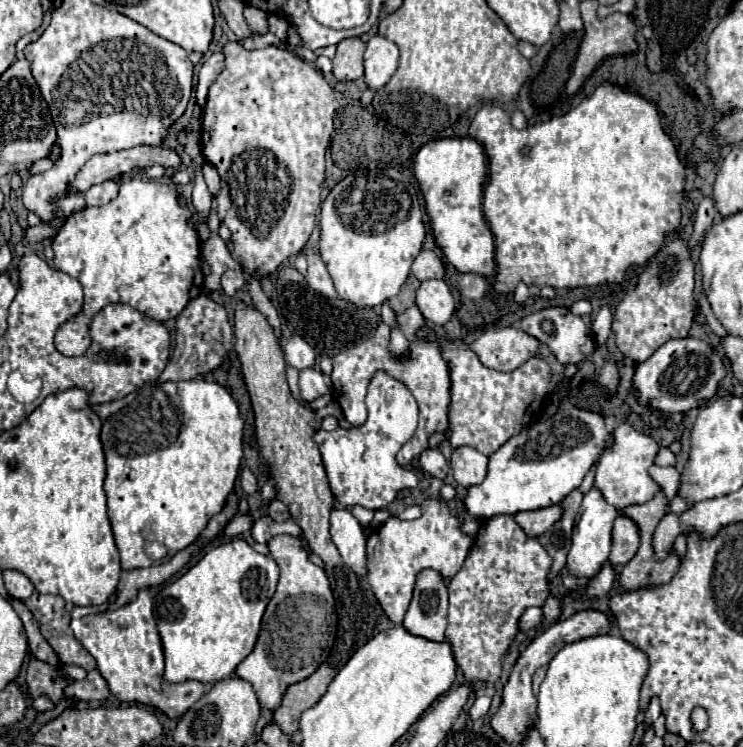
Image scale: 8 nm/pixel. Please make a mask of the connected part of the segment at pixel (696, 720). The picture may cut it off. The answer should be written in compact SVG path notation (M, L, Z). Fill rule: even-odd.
M695 708L691 712L691 722L695 731L703 731L708 727L708 715L703 708Z

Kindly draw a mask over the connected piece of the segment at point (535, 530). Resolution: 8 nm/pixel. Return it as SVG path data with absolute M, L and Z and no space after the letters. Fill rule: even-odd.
M555 504L533 512L519 512L513 518L525 530L525 534L541 536L545 530L549 530L549 526L553 526L553 522L557 522L557 518L561 518L561 514L563 514L563 506Z

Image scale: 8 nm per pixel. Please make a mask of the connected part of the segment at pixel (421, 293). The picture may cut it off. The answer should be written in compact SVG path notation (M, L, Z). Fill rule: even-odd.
M425 280L417 290L417 306L431 324L447 324L455 312L455 300L443 280Z

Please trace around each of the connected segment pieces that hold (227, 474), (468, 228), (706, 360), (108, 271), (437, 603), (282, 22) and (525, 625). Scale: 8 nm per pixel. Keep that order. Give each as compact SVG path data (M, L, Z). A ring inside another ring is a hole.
M203 378L159 382L141 388L129 406L105 420L101 442L107 458L107 508L121 568L137 570L169 562L173 554L193 544L209 520L223 510L227 496L235 488L243 458L243 420L229 390L217 382Z
M445 138L425 144L413 164L415 178L425 198L437 246L459 272L491 276L495 272L493 234L485 222L481 200L487 182L487 162L481 142L473 138Z
M679 338L665 342L649 360L637 364L633 386L641 392L641 400L665 414L685 414L709 402L725 378L727 370L717 350L701 338Z
M133 178L121 184L119 194L105 206L83 208L65 220L61 230L53 240L55 252L55 268L61 272L75 276L83 286L83 310L75 314L65 324L59 326L55 334L55 346L65 356L81 356L91 346L89 326L95 314L111 302L127 304L149 318L159 322L167 322L177 318L181 310L201 294L203 290L203 270L201 270L201 244L197 230L189 226L193 212L187 202L179 202L179 188L159 182L159 180L143 180Z
M423 570L417 576L411 606L403 620L405 630L431 642L445 640L447 628L447 586L435 570Z
M269 14L269 32L285 42L287 36L287 20L281 14Z
M533 606L533 608L527 608L527 610L523 612L523 616L519 618L519 628L521 628L521 630L541 628L541 616L543 616L541 607Z

